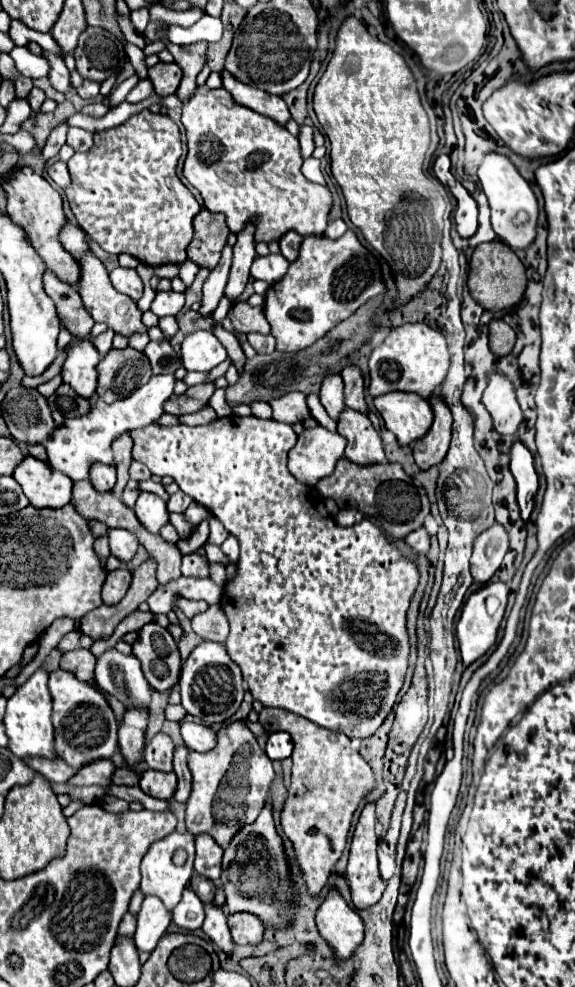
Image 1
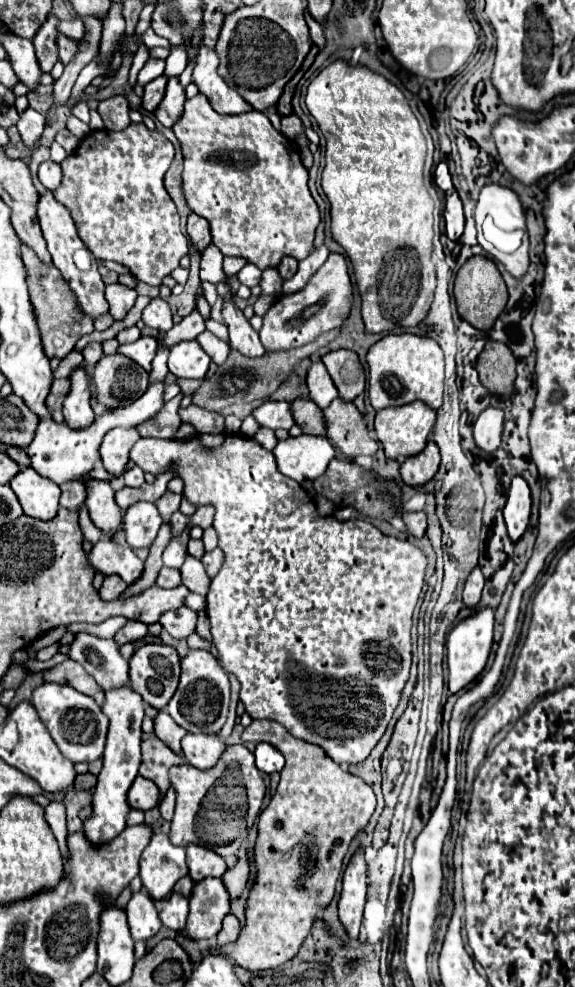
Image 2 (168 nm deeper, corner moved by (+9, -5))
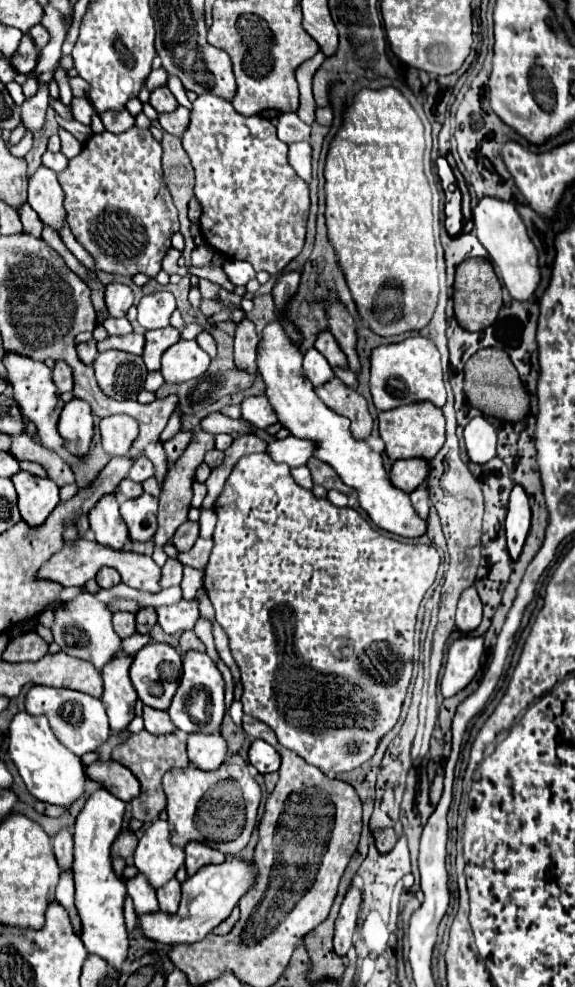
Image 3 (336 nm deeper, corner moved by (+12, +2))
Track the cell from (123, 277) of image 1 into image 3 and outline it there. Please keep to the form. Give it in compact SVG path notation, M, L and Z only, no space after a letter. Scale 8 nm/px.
M108 283L104 297L106 297L108 313L112 317L124 317L134 301L132 289L128 285L122 285L122 283Z

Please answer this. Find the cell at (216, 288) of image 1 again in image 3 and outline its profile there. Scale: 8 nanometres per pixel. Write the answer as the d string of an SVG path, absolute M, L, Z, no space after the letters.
M166 327L166 329L156 329L156 331L146 331L146 347L144 347L144 363L148 371L160 369L160 357L162 353L180 341L180 329L176 327Z

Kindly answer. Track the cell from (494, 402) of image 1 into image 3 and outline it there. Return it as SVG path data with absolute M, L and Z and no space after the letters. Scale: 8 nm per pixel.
M486 415L474 417L464 429L466 451L472 463L488 463L496 455L496 427L490 423Z

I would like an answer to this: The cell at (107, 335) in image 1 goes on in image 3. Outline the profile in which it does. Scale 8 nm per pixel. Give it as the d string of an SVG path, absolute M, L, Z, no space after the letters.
M90 339L90 341L86 341L86 343L76 345L76 351L78 351L78 357L80 357L80 361L82 361L82 363L92 365L92 363L94 363L94 359L96 359L96 355L98 355L96 339Z

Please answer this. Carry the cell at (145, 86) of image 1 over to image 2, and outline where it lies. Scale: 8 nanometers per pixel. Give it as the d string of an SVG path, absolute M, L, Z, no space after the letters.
M113 96L109 100L99 102L99 114L105 122L107 130L123 130L131 124L129 120L129 104L123 96Z

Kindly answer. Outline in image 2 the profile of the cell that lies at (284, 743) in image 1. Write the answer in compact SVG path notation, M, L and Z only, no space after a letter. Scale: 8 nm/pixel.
M261 742L261 744L257 744L257 750L255 750L255 766L265 774L281 772L285 766L285 758L275 746Z

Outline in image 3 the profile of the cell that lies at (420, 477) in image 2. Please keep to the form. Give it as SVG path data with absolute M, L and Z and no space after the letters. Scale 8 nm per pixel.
M414 457L414 459L398 459L392 465L390 471L390 481L394 487L402 491L414 491L422 483L426 483L430 473L430 465L426 459Z

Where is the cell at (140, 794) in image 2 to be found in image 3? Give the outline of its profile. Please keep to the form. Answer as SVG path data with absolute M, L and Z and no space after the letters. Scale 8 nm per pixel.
M96 761L86 767L86 775L110 789L110 793L114 793L118 799L126 803L140 795L140 781L134 777L134 773L130 773L124 765L116 761Z

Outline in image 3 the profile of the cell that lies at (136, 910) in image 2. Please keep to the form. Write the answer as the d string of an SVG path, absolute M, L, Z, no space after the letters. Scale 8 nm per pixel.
M142 873L132 877L132 879L128 879L126 889L128 889L128 895L132 897L132 903L134 903L134 909L136 909L138 917L158 911L156 893L154 893L152 885L148 885L148 879Z

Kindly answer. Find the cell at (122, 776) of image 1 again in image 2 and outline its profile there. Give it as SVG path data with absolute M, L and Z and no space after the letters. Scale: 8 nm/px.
M87 772L85 774L77 775L75 778L74 786L83 790L91 790L97 784L97 776Z

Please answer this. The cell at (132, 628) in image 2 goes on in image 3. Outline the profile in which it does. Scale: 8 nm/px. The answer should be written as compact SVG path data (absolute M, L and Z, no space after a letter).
M124 611L114 613L112 623L114 623L114 629L116 629L116 633L118 633L120 639L126 639L126 637L130 637L132 633L136 633L136 631L134 631L134 623L136 623L136 621L134 621L134 613L124 613Z

